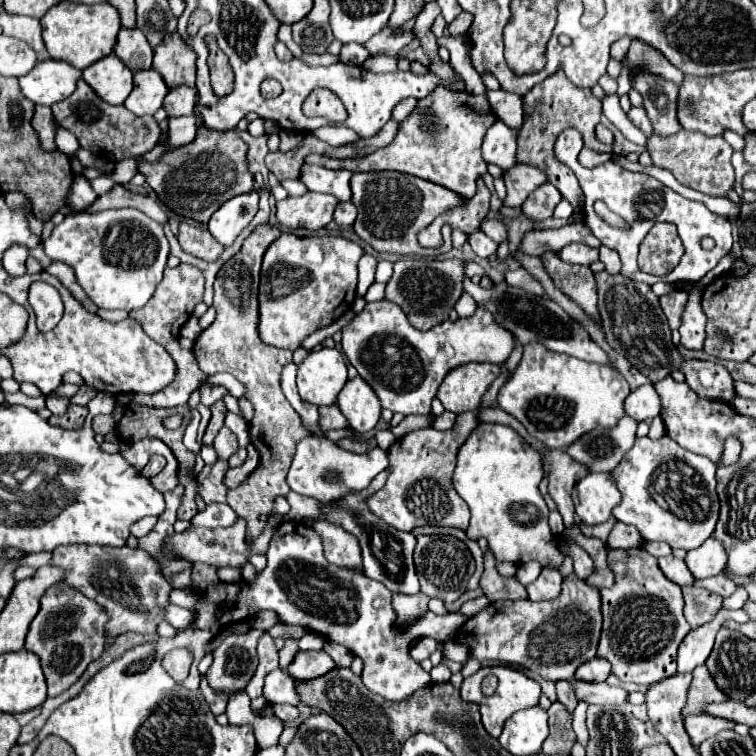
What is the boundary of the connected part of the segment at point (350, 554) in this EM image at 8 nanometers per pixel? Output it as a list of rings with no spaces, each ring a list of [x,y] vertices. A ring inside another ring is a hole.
[[[312,520],[310,528],[322,538],[324,556],[330,564],[362,568],[360,546],[358,546],[354,534],[348,534],[342,526],[330,524],[326,520]]]

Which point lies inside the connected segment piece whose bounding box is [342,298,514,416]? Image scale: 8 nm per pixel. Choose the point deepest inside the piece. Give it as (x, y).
(407, 383)

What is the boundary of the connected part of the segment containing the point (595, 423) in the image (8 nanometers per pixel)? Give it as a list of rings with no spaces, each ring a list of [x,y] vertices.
[[[530,342],[528,346],[524,346],[524,356],[522,356],[520,364],[516,366],[514,374],[500,388],[498,404],[508,414],[512,414],[516,420],[520,420],[524,424],[524,428],[528,430],[528,434],[534,436],[536,440],[540,440],[544,446],[566,448],[566,446],[574,444],[580,436],[584,436],[596,428],[606,428],[606,430],[614,428],[618,424],[618,420],[624,416],[622,406],[624,406],[624,398],[628,394],[630,394],[628,382],[624,380],[624,376],[618,370],[614,370],[610,366],[584,362],[584,360],[578,360],[568,354],[552,352],[540,342]]]

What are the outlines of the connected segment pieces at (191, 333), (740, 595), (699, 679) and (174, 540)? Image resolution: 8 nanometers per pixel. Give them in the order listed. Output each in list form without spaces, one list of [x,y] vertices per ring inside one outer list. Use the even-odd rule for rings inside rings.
[[[191,315],[186,321],[184,326],[180,329],[181,336],[195,341],[198,336],[202,333],[202,328],[200,328],[198,323],[198,318]]]
[[[740,584],[732,596],[724,598],[724,608],[738,610],[738,608],[742,608],[742,604],[744,604],[746,600],[748,600],[748,592],[746,592],[746,588]]]
[[[698,666],[694,672],[692,672],[692,684],[690,684],[690,690],[688,690],[688,700],[686,700],[686,706],[682,710],[682,716],[688,716],[688,714],[700,714],[704,712],[704,708],[708,704],[714,704],[714,702],[724,702],[724,694],[720,694],[720,690],[716,690],[716,684],[712,682],[712,676],[708,674],[706,666]]]
[[[278,496],[276,504],[274,504],[274,510],[272,510],[272,516],[268,518],[268,524],[266,524],[264,532],[252,544],[244,544],[243,529],[238,529],[238,527],[245,527],[246,530],[247,523],[245,519],[239,517],[235,524],[226,526],[226,528],[194,528],[192,526],[190,530],[186,530],[182,534],[174,534],[172,538],[166,540],[166,544],[168,544],[166,552],[176,556],[176,558],[184,558],[188,562],[206,562],[206,564],[212,564],[216,568],[222,568],[222,566],[242,568],[248,562],[250,554],[266,554],[274,528],[284,520],[284,514],[288,514],[288,512],[290,512],[288,500],[284,496]],[[243,521],[245,521],[245,524],[243,524]]]

